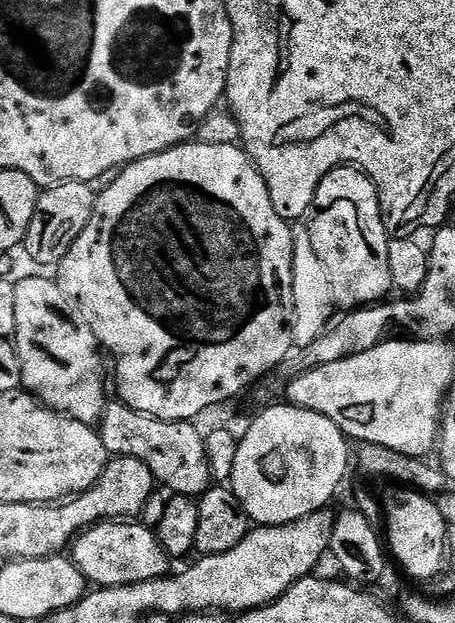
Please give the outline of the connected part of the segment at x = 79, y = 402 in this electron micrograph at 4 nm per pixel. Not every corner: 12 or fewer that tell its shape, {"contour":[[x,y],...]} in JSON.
{"contour":[[51,277],[16,282],[23,389],[89,424],[104,414],[94,332]]}

